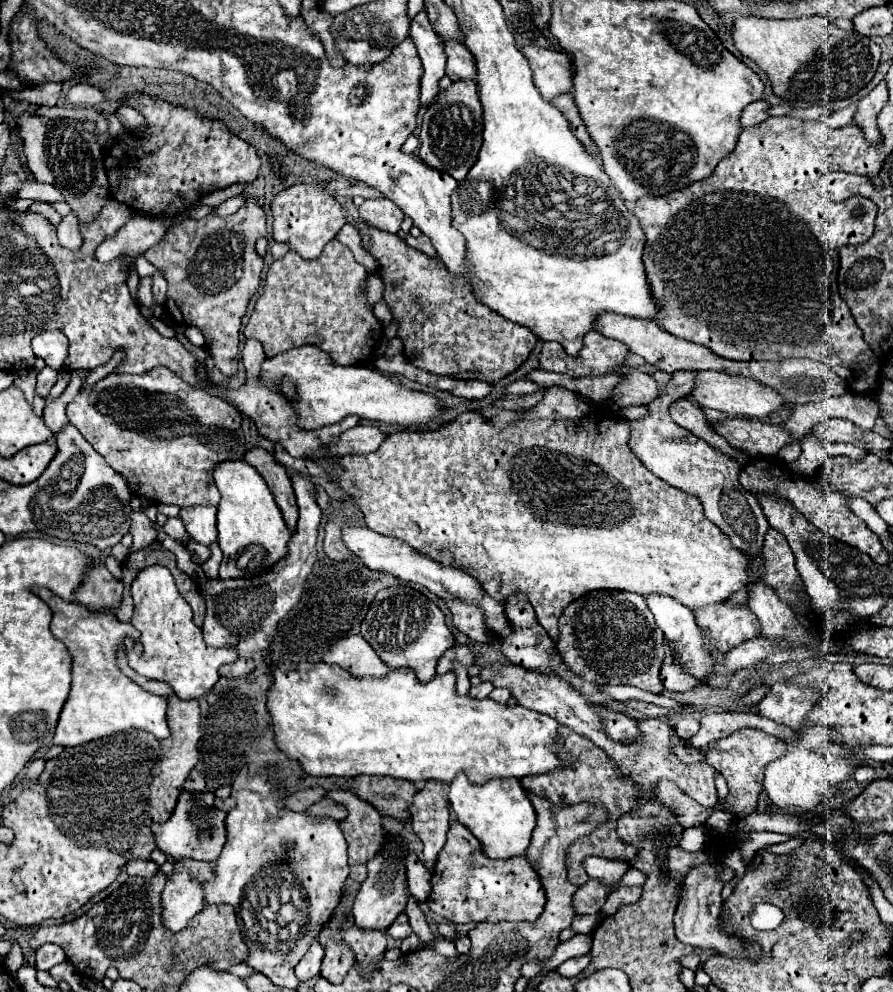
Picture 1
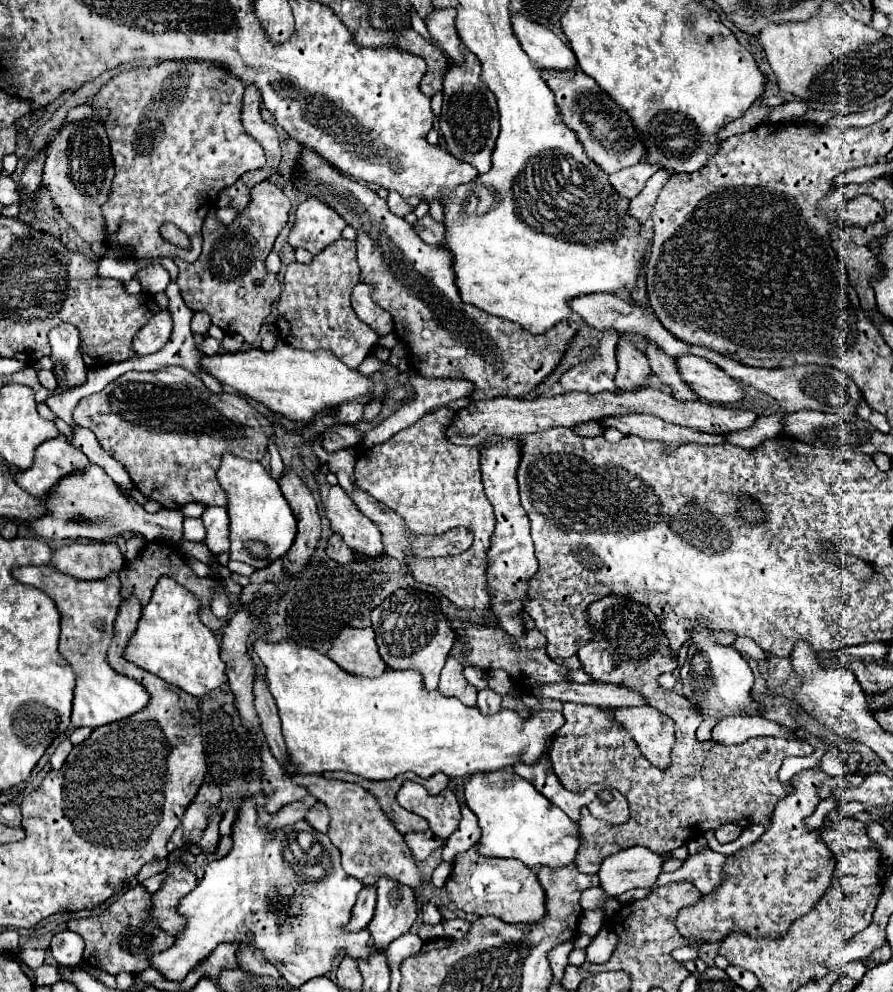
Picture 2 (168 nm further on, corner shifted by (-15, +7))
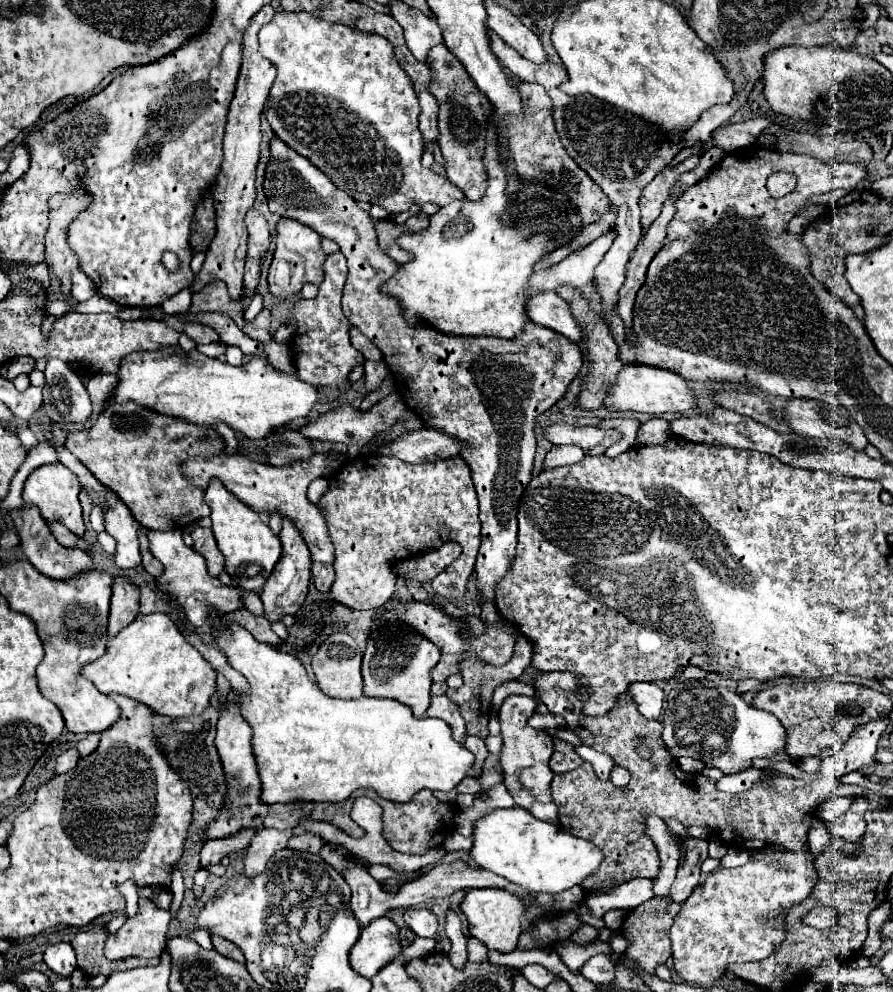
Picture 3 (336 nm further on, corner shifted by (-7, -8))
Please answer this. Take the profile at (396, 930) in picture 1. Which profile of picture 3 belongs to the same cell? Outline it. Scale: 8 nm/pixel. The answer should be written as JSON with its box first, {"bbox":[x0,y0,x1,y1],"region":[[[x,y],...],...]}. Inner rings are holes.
{"bbox":[403,908,437,936],"region":[[[409,908],[403,914],[405,924],[417,934],[417,936],[435,936],[437,932],[437,918],[427,908]]]}

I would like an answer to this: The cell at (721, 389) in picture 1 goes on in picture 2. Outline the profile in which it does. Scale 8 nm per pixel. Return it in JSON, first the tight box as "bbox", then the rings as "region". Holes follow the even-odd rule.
{"bbox":[675,353,743,405],"region":[[[685,353],[675,359],[675,365],[677,365],[681,379],[703,401],[721,405],[721,403],[735,403],[743,397],[743,389],[739,387],[739,383],[733,381],[715,363],[711,363],[703,357]]]}

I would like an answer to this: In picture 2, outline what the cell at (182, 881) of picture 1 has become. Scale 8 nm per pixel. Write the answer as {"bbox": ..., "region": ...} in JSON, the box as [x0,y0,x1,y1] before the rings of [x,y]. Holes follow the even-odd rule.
{"bbox":[151,863,195,937],"region":[[[169,863],[161,889],[151,897],[151,919],[169,935],[177,937],[183,931],[183,919],[177,913],[179,899],[195,887],[195,875],[181,863]]]}

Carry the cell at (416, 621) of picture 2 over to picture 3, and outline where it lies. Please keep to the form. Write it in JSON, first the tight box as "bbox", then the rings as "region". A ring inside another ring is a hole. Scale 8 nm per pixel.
{"bbox":[363,622,439,718],"region":[[[387,622],[381,628],[367,634],[367,648],[363,654],[363,680],[365,696],[377,698],[395,698],[411,706],[413,714],[421,718],[431,700],[431,670],[439,662],[439,648],[431,644],[423,634],[413,630],[403,622]]]}

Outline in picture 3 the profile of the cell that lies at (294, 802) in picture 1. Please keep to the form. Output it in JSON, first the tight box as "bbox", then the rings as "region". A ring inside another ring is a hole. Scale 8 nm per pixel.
{"bbox":[245,828,293,876],"region":[[[263,828],[255,832],[251,844],[247,846],[247,856],[245,856],[245,874],[247,876],[257,876],[265,870],[267,860],[281,848],[287,846],[289,838],[293,836],[293,830],[281,832],[275,828]]]}

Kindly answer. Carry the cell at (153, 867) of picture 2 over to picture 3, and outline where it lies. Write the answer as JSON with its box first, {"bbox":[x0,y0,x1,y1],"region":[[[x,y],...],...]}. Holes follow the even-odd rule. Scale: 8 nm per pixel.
{"bbox":[119,880,139,916],"region":[[[127,880],[119,886],[119,890],[123,892],[125,900],[127,900],[127,908],[125,908],[125,914],[127,916],[133,916],[137,912],[137,900],[139,900],[139,894],[137,894],[137,884],[133,880]]]}

